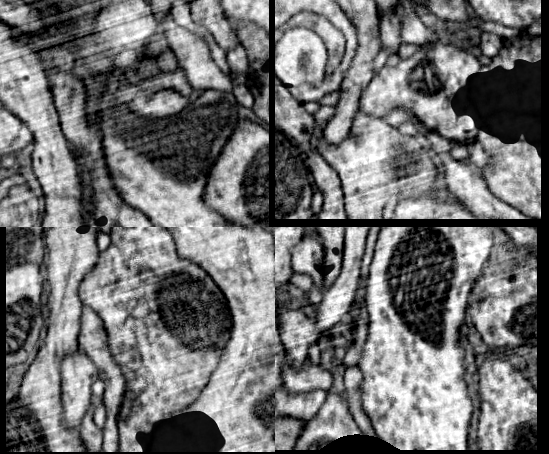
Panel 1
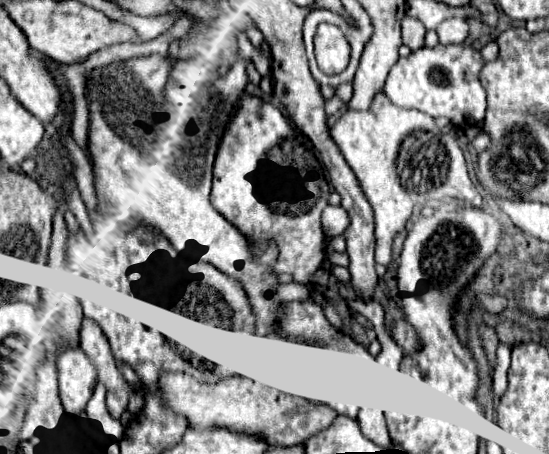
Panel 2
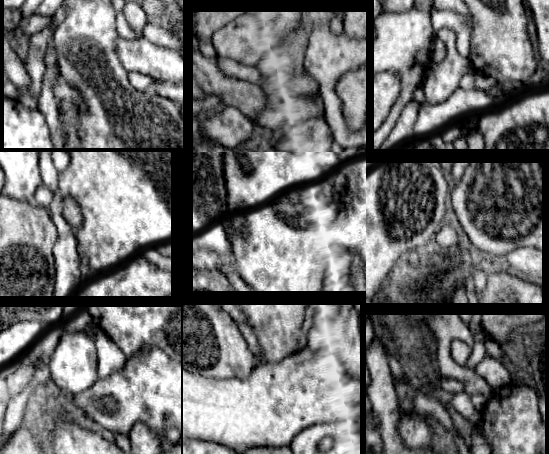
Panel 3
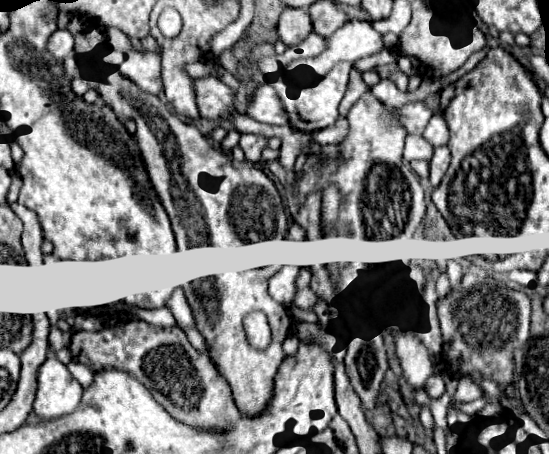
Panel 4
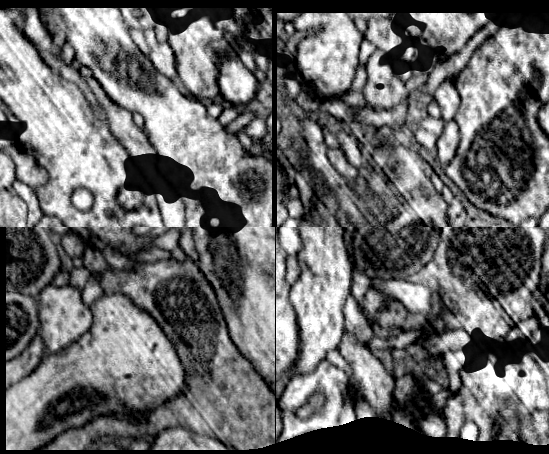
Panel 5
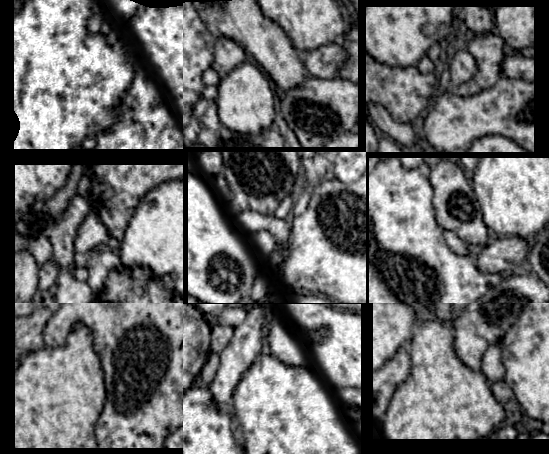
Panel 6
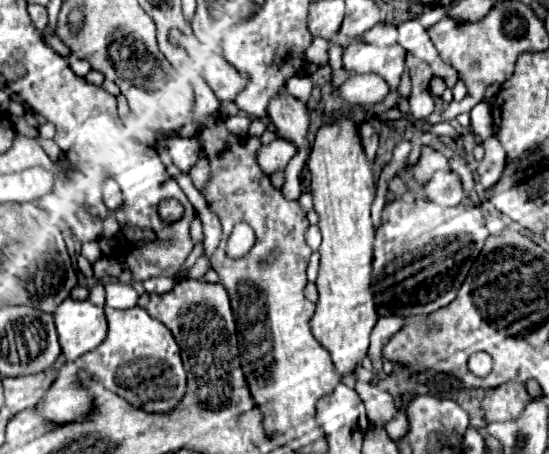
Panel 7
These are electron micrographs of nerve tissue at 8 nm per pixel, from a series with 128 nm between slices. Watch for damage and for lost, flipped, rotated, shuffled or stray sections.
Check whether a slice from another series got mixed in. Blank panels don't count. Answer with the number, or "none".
6

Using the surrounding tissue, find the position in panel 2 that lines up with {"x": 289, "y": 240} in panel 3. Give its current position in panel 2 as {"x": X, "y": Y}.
{"x": 282, "y": 224}

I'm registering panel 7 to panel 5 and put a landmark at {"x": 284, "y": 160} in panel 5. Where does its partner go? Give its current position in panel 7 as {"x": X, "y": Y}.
{"x": 317, "y": 171}

